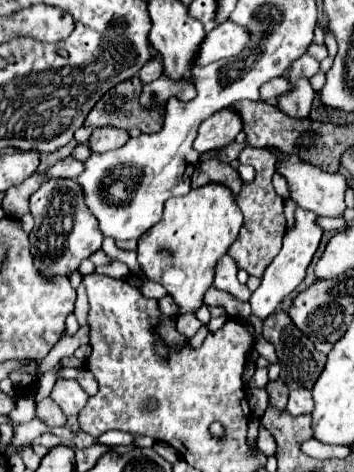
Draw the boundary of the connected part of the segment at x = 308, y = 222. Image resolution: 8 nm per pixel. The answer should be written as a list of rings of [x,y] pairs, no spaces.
[[[298,207],[294,213],[295,227],[293,229],[287,229],[285,237],[283,237],[283,247],[279,251],[279,255],[271,261],[271,265],[265,269],[263,273],[263,281],[261,285],[257,287],[257,291],[251,293],[249,297],[249,303],[251,303],[251,309],[253,309],[253,315],[257,315],[259,319],[267,319],[275,307],[281,303],[283,297],[287,297],[305,277],[305,271],[319,247],[319,241],[321,241],[321,227],[315,225],[315,219],[317,215],[313,215],[311,211],[307,211]]]

